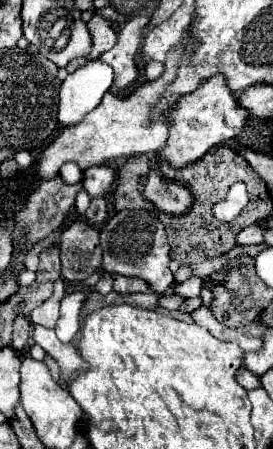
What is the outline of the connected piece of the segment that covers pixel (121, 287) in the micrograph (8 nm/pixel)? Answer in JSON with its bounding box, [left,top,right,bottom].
[113,275,151,293]

